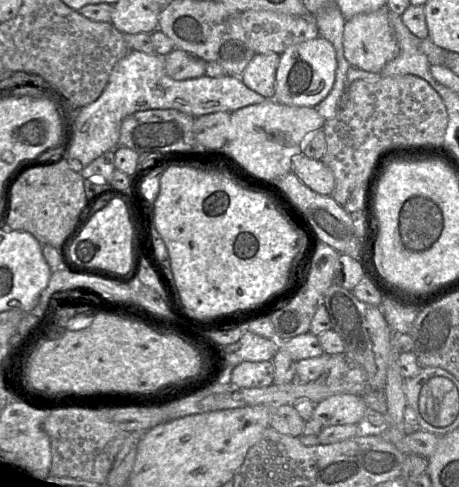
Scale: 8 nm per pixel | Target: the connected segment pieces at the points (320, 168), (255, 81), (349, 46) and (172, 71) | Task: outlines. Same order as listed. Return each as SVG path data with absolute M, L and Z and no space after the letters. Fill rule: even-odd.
M300 153L293 157L292 171L313 191L321 195L332 195L335 188L335 177L322 160L308 158Z
M277 53L255 54L240 78L249 89L266 99L274 99L279 62Z
M387 8L376 12L358 14L346 20L343 33L345 59L358 69L380 72L398 54L398 43L389 21Z
M175 48L163 57L165 71L173 80L182 81L205 75L206 61Z

